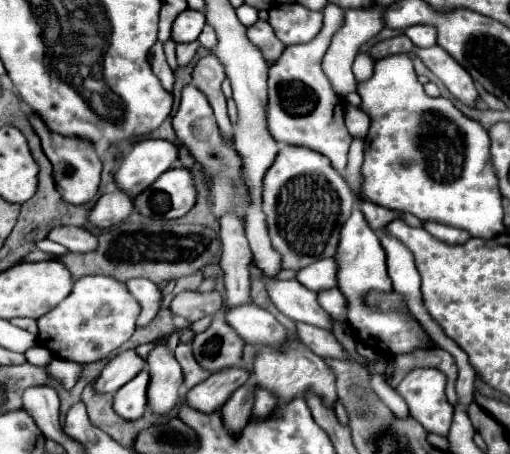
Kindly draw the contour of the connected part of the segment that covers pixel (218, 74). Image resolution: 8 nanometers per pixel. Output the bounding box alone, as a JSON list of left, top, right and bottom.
[192,52,232,144]

